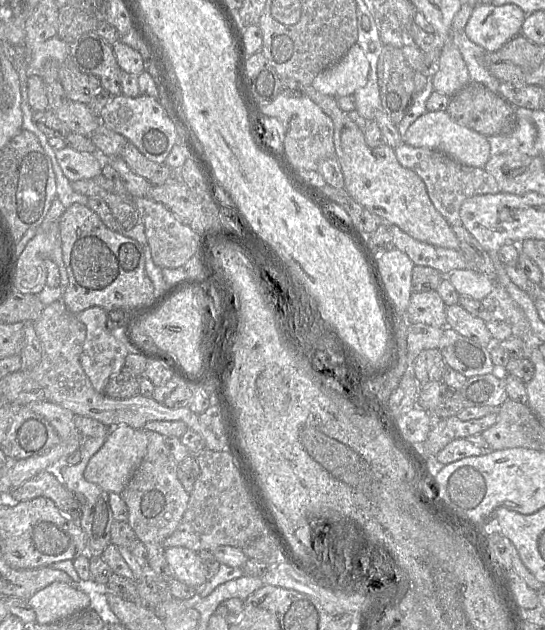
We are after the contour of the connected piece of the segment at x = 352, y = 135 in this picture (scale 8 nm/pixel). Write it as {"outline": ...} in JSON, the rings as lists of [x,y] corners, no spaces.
{"outline":[[[311,85],[302,88],[303,94],[321,108],[333,122],[335,157],[343,173],[344,188],[352,199],[363,209],[380,217],[384,223],[397,226],[415,240],[437,247],[459,249],[456,235],[434,207],[424,182],[412,170],[400,165],[394,149],[387,144],[370,148],[365,142],[362,128],[339,108],[336,98],[318,92]]]}

